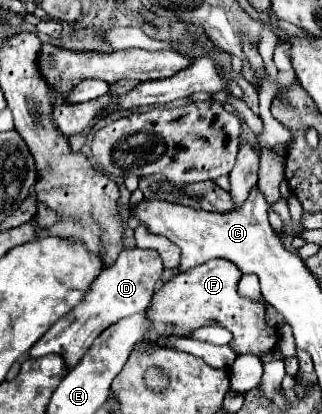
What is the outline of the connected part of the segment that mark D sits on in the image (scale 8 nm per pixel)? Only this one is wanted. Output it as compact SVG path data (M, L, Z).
M123 249L117 263L111 269L103 269L99 277L87 289L83 301L71 309L65 317L61 317L31 349L29 357L43 357L49 353L57 353L65 359L67 369L73 369L81 357L87 353L91 343L113 323L141 313L151 303L151 295L155 291L155 283L163 273L163 263L159 253L149 249Z

